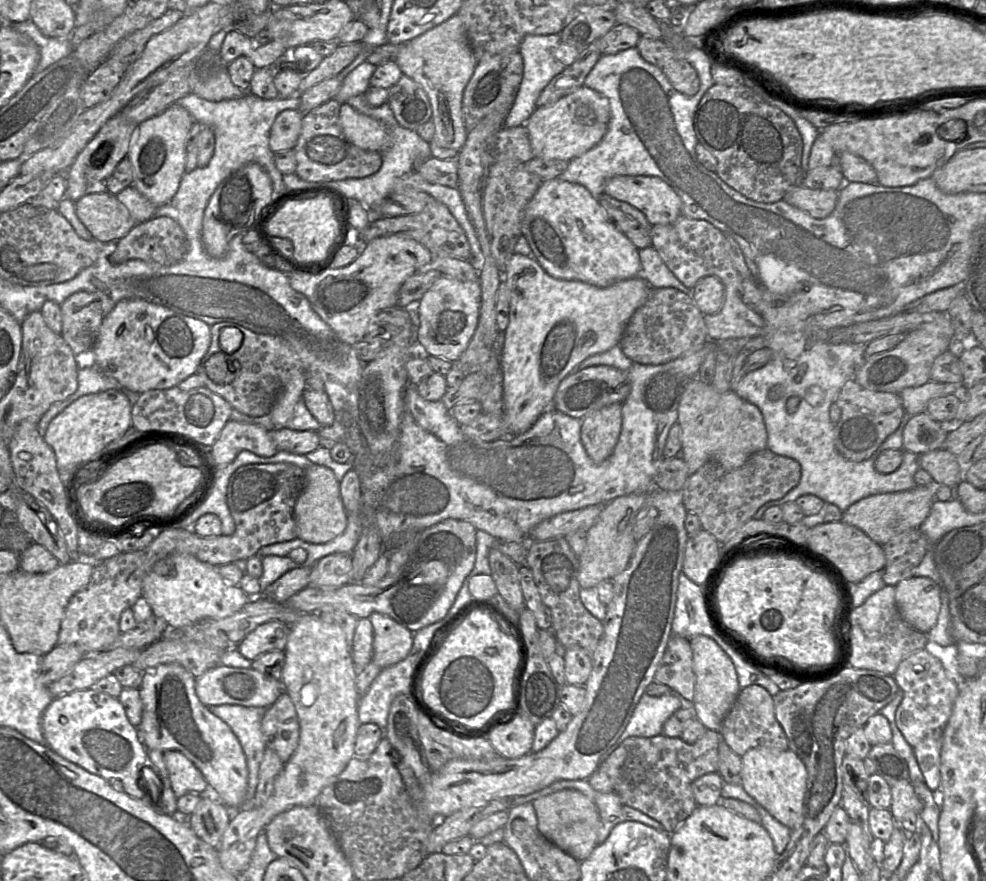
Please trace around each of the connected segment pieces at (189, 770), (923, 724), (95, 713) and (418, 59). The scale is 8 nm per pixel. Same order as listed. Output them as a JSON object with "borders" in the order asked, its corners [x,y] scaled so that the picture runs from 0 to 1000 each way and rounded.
{"borders":[[[[168,851],[165,859],[178,906],[190,900],[203,902],[211,894],[214,894],[204,876],[184,854]]],[[[944,730],[918,747],[911,756],[907,770],[917,784],[915,797],[909,806],[910,825],[925,848],[937,889],[944,898],[948,898],[954,890],[953,859],[957,829],[972,790],[973,778],[960,765]]],[[[93,780],[61,789],[45,807],[42,823],[48,847],[62,859],[112,886],[120,898],[139,907],[147,905],[143,874],[150,867],[149,851],[120,792]]],[[[459,17],[447,27],[406,51],[400,67],[410,85],[419,90],[433,107],[441,143],[439,159],[449,168],[467,171],[475,149],[469,131],[471,102],[485,72],[468,19]]]]}

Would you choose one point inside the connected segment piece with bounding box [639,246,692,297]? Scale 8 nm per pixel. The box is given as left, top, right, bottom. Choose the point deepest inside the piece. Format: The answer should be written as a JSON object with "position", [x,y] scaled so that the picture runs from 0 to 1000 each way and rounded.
{"position":[662,305]}

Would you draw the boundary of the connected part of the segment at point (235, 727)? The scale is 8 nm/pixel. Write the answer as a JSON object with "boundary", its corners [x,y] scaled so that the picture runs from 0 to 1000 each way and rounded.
{"boundary":[[[225,799],[212,801],[212,806],[234,826],[246,850],[252,872],[252,889],[248,911],[244,917],[256,914],[270,850],[265,821],[271,804]]]}

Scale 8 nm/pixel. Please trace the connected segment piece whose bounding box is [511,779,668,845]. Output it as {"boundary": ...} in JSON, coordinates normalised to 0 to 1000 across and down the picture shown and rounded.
{"boundary":[[[566,885],[557,892],[532,904],[523,904],[518,908],[518,916],[534,910],[541,910],[545,906],[563,900],[571,896],[583,896],[590,899],[604,914],[608,927],[609,940],[605,946],[605,959],[611,958],[618,949],[620,942],[633,932],[646,932],[663,941],[677,946],[673,939],[664,930],[652,922],[635,914],[629,905],[623,900],[611,900],[602,897],[593,885]]]}

